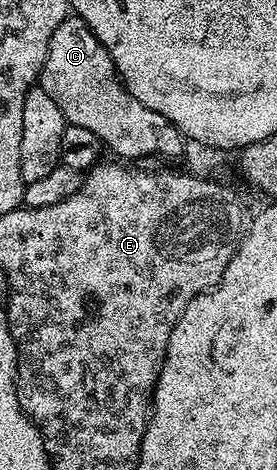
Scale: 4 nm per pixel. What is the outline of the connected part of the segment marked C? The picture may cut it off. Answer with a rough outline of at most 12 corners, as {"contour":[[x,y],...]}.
{"contour":[[86,20],[54,28],[38,85],[117,159],[186,139],[134,100]]}

